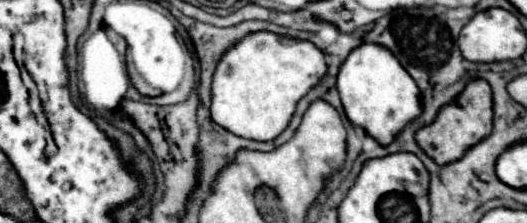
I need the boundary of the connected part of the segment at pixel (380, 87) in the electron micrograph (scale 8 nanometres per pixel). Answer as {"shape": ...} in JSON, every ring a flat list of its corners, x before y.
{"shape":[[362,44,350,52,338,74,338,92,346,118,382,146,394,142,404,126,422,114,420,88,400,66,394,54,378,44]]}

